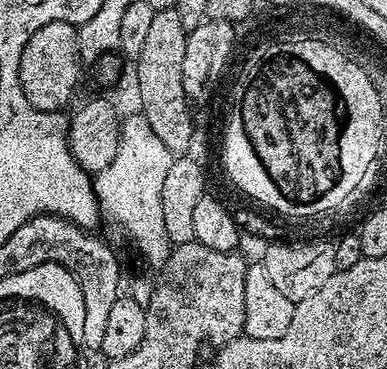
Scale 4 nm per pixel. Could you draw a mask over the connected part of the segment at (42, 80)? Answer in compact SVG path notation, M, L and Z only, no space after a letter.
M67 18L50 19L46 25L36 30L35 37L29 39L20 58L20 84L26 93L26 101L39 111L64 111L71 101L76 86L80 83L80 58L82 52L77 43L78 31Z

